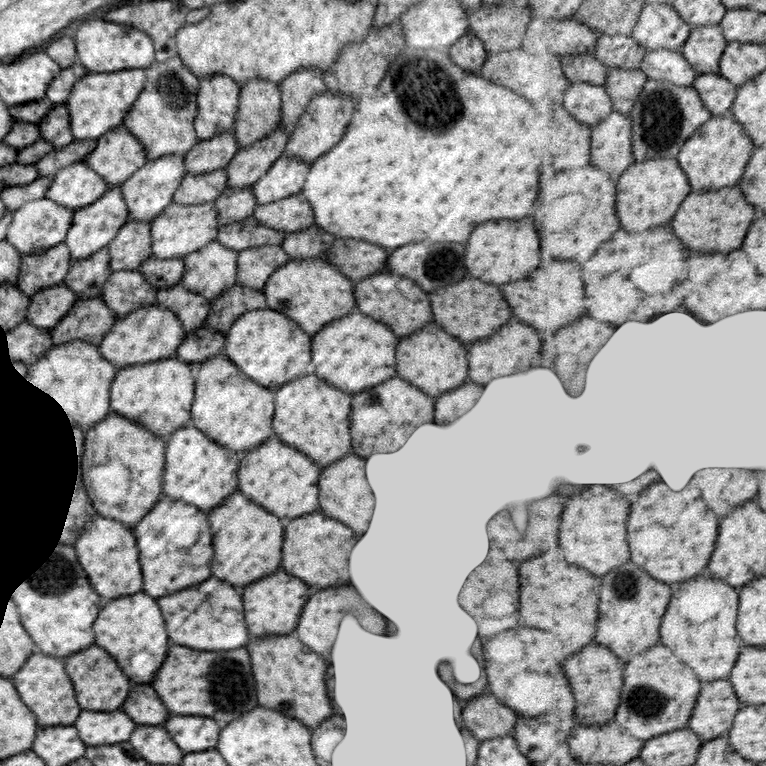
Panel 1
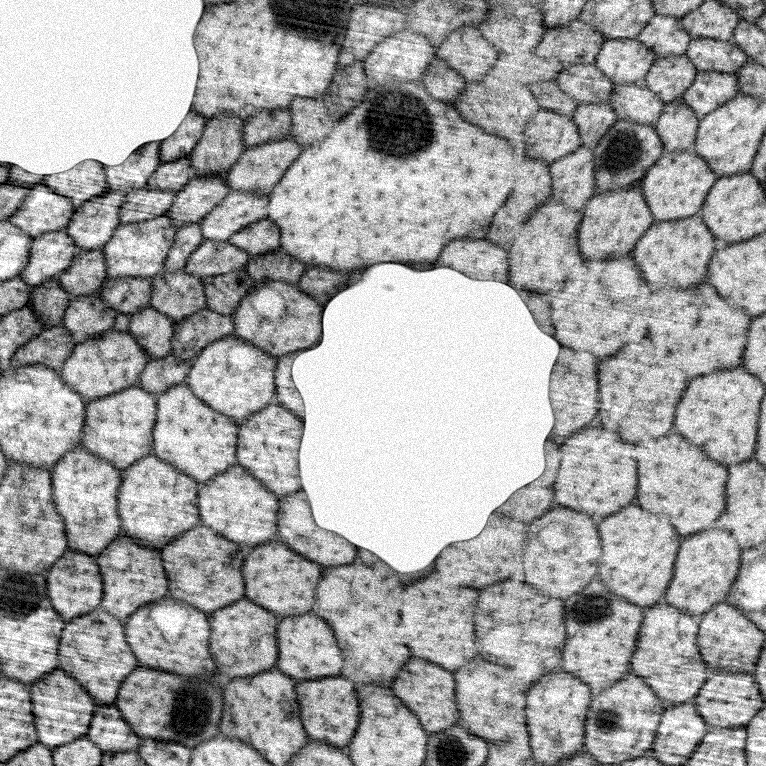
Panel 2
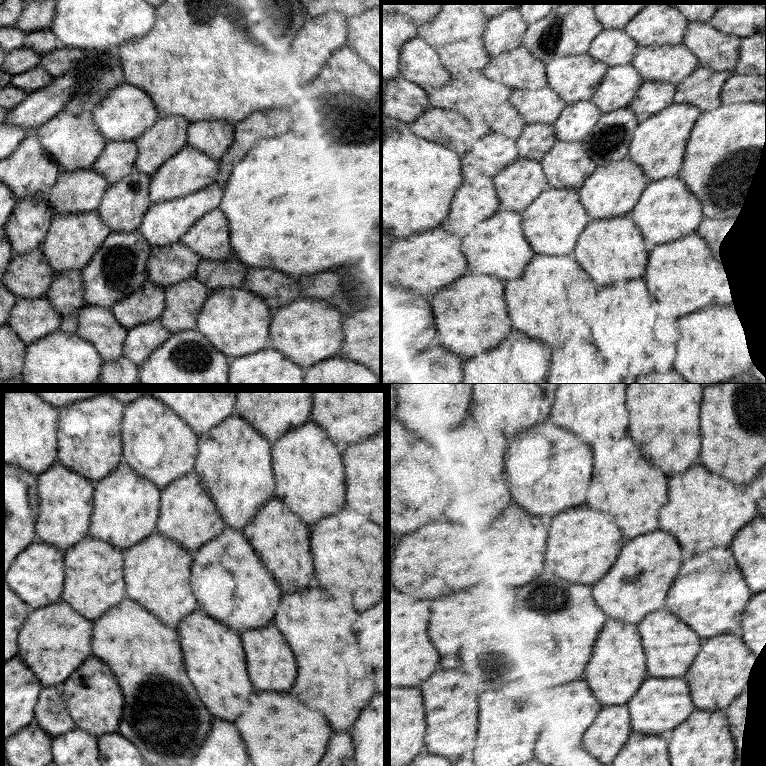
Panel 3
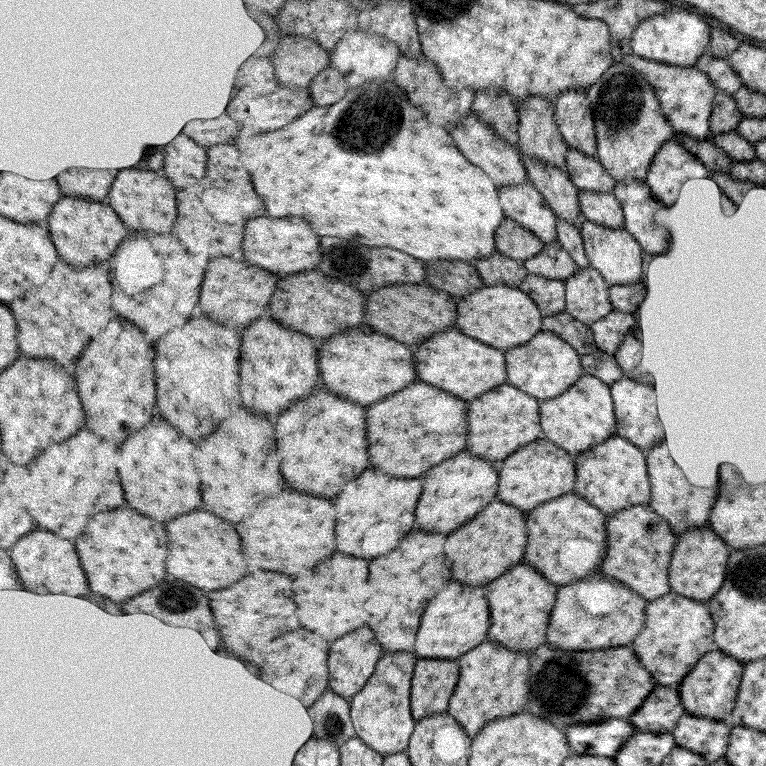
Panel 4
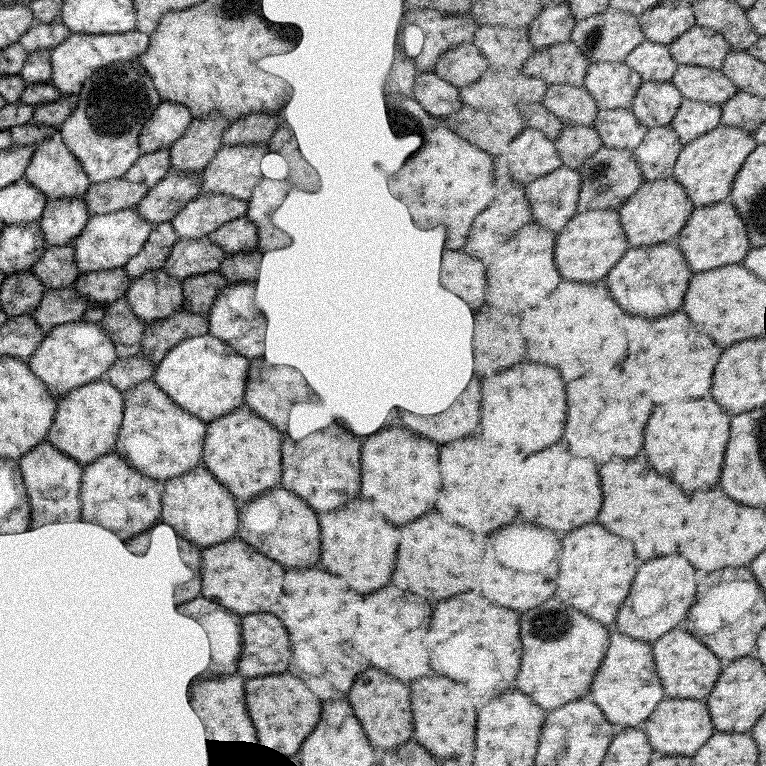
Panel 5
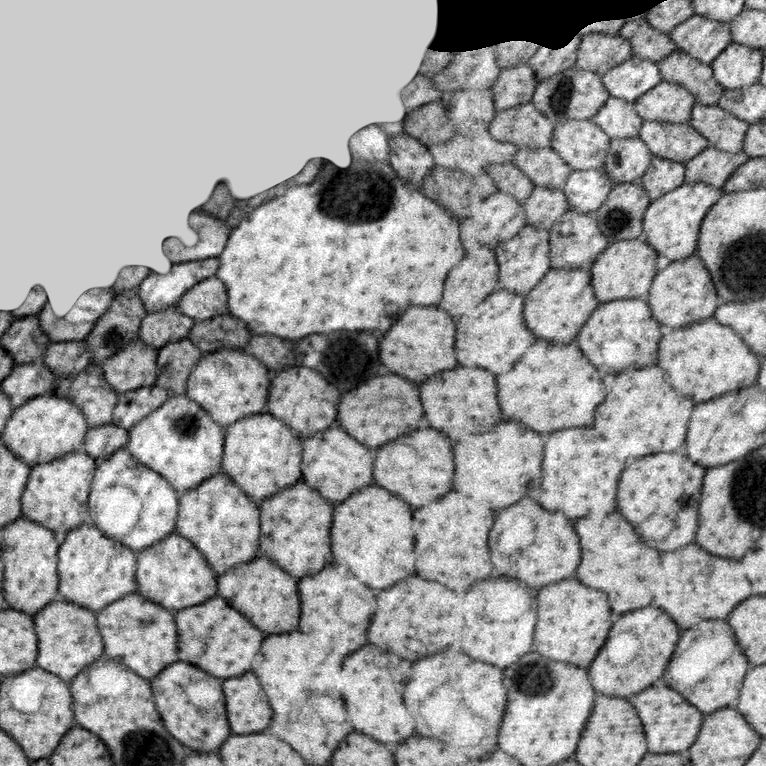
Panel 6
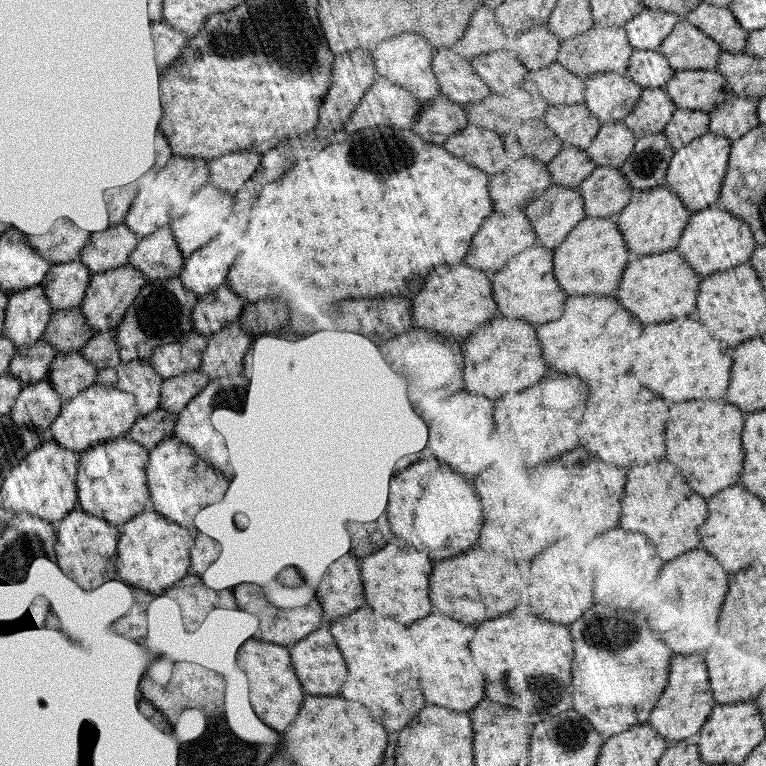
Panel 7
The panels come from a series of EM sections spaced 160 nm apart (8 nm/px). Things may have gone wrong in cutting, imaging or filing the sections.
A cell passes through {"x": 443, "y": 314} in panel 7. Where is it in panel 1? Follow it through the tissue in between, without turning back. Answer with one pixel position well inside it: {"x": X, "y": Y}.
{"x": 500, "y": 253}

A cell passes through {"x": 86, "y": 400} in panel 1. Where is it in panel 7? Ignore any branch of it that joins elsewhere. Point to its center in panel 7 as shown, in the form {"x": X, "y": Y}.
{"x": 44, "y": 484}

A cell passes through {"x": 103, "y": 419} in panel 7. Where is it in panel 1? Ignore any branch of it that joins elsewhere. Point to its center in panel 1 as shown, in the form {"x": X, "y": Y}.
{"x": 148, "y": 334}

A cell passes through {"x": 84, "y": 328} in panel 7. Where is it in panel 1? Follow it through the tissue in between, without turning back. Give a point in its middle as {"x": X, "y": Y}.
{"x": 130, "y": 246}

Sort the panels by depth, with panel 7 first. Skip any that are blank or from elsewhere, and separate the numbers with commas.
7, 3, 6, 5, 2, 4, 1

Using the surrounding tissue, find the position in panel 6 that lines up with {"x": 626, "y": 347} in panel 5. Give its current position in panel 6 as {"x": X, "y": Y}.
{"x": 602, "y": 395}

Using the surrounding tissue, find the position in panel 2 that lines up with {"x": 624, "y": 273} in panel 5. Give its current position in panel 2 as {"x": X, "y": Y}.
{"x": 645, "y": 258}

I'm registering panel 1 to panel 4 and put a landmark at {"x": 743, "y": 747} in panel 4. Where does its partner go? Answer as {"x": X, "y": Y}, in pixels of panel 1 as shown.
{"x": 68, "y": 754}

